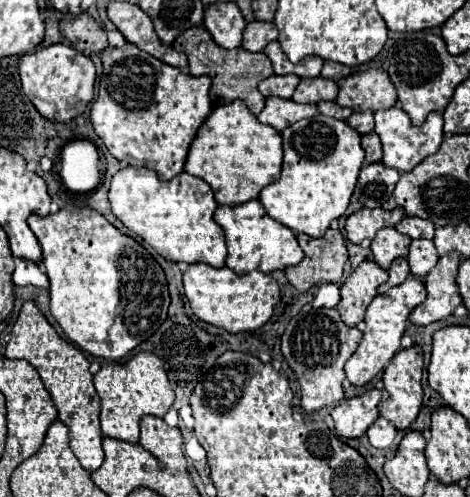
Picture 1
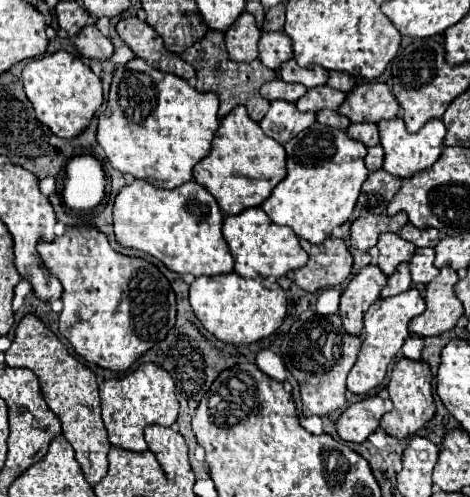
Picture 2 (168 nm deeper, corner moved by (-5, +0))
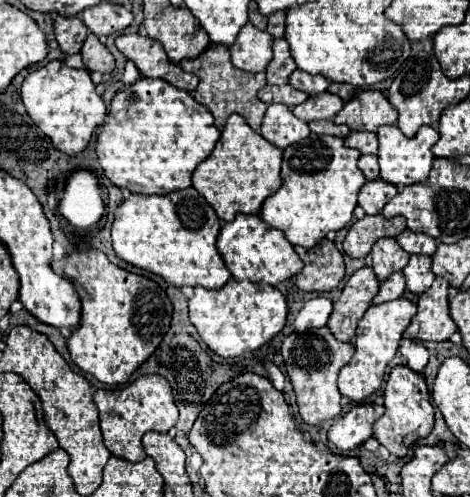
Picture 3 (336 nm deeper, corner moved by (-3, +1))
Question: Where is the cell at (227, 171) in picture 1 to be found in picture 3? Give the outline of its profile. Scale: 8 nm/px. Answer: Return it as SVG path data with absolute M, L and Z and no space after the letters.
M230 115L214 151L196 167L192 187L208 199L222 221L232 221L238 213L258 213L264 199L276 193L280 179L282 151L256 133L240 115Z

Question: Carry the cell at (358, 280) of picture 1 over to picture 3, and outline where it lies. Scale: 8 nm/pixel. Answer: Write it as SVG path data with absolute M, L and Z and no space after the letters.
M372 267L358 269L340 293L340 299L334 303L334 311L328 319L328 327L340 341L352 341L356 335L358 321L362 313L372 305L374 295L378 293L378 279Z

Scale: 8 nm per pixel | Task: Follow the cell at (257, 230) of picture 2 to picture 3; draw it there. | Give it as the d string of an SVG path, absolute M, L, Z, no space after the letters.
M238 213L232 221L228 221L218 235L218 251L230 269L234 279L250 279L252 283L270 283L278 285L294 277L302 269L302 259L294 251L294 245L286 239L280 229L274 229L264 223L260 215L244 215Z

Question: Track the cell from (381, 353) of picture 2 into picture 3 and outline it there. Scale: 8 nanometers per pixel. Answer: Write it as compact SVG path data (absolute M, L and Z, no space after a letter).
M406 297L380 303L380 305L370 305L370 309L364 313L364 317L358 323L358 333L356 333L356 353L350 359L346 367L342 367L340 377L338 377L338 389L342 395L346 395L352 401L362 401L370 397L384 381L386 365L392 361L392 357L398 351L400 339L412 317L416 315L418 307L408 301Z

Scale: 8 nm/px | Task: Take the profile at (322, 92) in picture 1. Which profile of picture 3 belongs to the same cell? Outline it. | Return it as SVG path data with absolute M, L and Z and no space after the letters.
M318 93L308 97L304 103L294 107L294 115L302 121L318 121L318 119L334 119L336 113L344 107L344 101L334 93Z

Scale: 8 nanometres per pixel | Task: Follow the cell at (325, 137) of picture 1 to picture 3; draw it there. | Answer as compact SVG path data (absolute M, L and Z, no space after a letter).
M310 133L304 141L282 149L282 153L282 185L264 201L260 217L268 225L284 231L292 245L310 249L318 245L328 231L338 231L350 223L358 191L366 183L358 169L360 151L346 147L340 137Z

